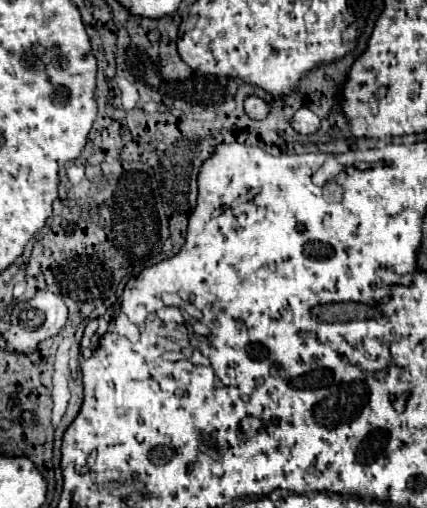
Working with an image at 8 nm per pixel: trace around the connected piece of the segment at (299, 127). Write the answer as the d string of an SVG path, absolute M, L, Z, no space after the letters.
M299 108L291 122L297 134L315 134L319 130L319 118L309 108Z

